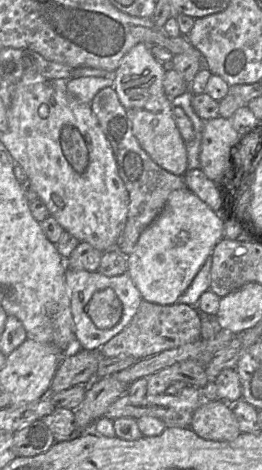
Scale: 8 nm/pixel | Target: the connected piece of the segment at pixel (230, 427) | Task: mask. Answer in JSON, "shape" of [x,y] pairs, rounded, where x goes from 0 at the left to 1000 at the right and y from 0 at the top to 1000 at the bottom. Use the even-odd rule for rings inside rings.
{"shape":[[[844,851],[771,860],[721,906],[760,930],[802,938],[885,938],[920,917],[882,862]]]}

